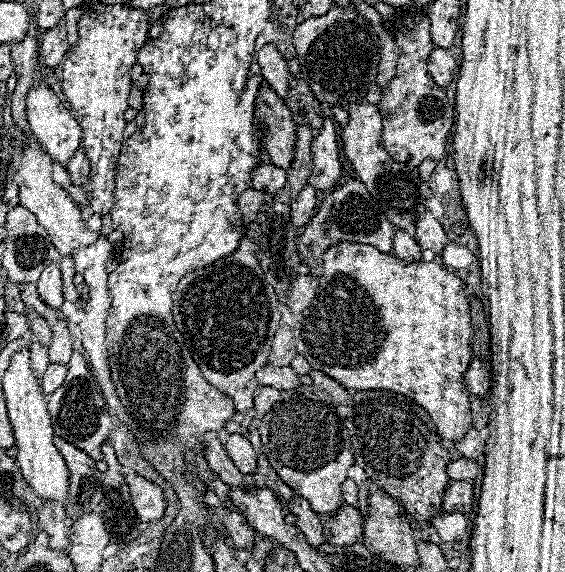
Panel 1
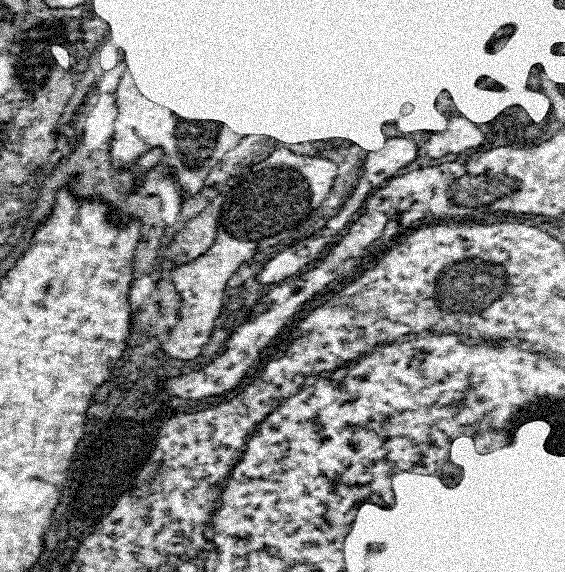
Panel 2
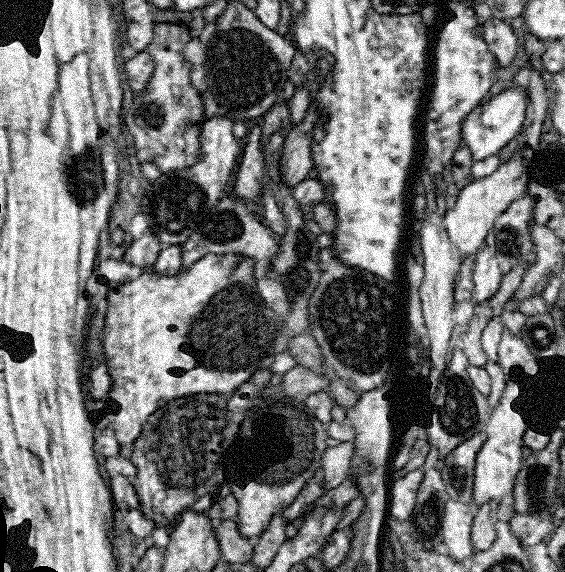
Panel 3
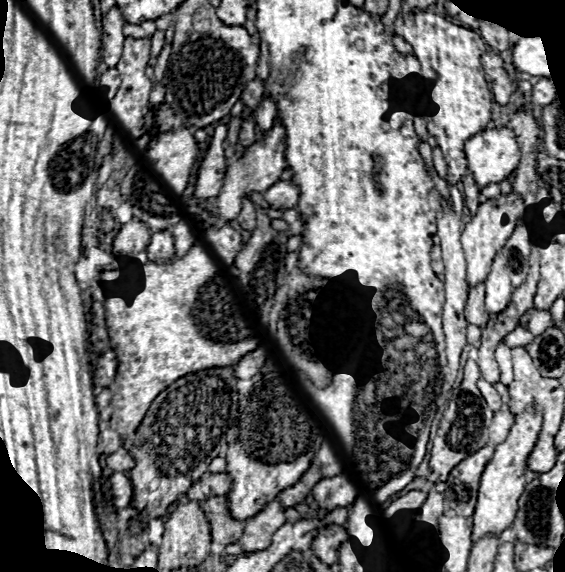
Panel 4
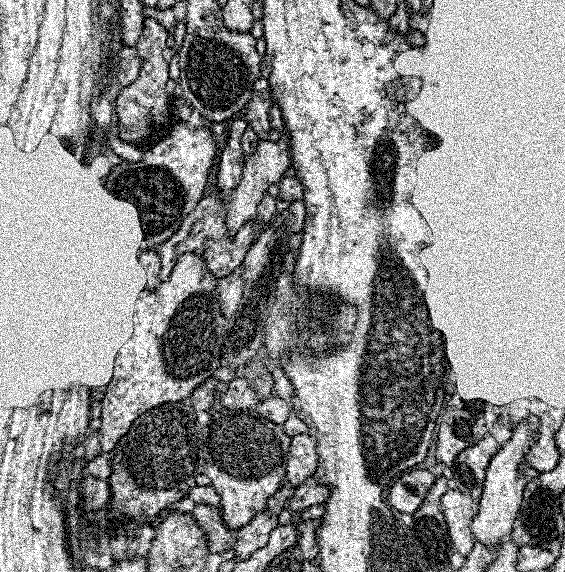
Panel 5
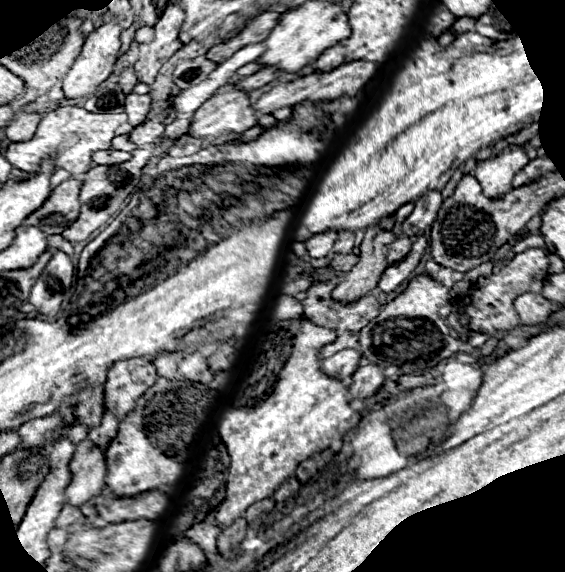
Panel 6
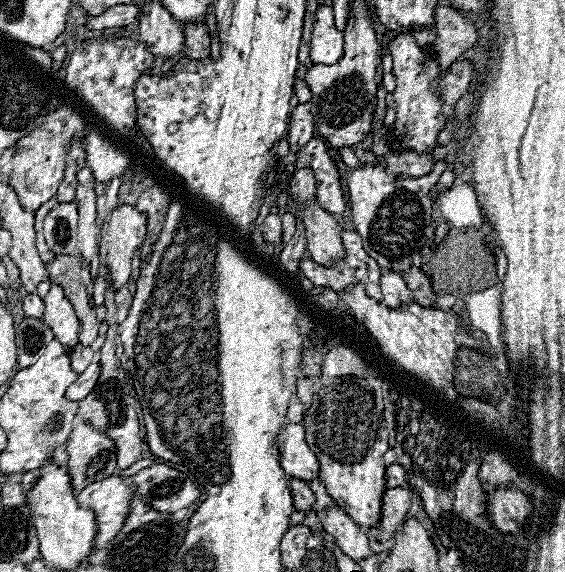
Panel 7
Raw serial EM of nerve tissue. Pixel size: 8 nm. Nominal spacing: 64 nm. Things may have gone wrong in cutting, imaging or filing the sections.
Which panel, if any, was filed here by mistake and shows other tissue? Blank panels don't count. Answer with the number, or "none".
2

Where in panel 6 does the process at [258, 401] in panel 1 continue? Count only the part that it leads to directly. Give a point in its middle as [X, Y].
[193, 369]

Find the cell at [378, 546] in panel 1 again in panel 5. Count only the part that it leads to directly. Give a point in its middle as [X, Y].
[177, 556]

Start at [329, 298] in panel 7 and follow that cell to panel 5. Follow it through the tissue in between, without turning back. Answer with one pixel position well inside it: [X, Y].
[231, 291]

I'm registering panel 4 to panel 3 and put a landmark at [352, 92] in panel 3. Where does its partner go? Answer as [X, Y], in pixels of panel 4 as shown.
[329, 84]

